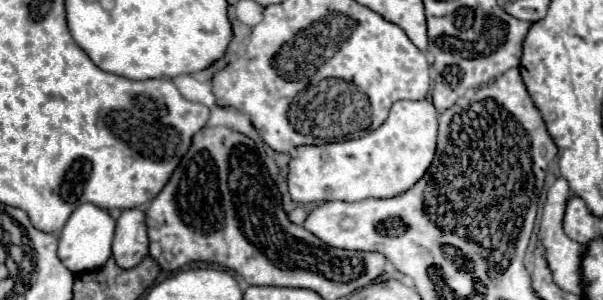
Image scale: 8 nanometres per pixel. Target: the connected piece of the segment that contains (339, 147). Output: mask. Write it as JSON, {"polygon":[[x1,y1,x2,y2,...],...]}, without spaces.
{"polygon":[[396,101,390,109,390,115,384,125,368,135,352,141,328,143,328,145,300,145,296,147,288,163,288,191,296,203,314,203,314,201,362,201,368,197,388,199,406,193,416,185,428,171,434,151,436,151,436,129,438,113,430,101]]}

